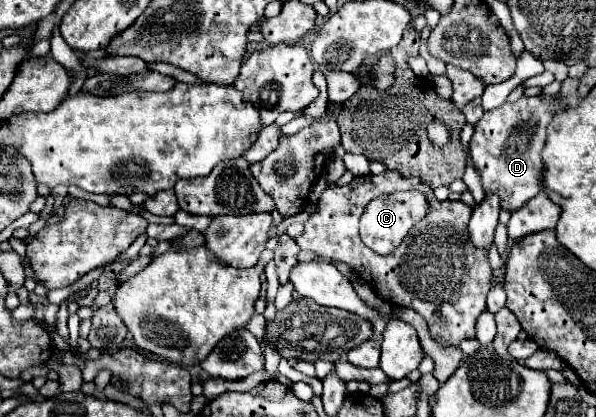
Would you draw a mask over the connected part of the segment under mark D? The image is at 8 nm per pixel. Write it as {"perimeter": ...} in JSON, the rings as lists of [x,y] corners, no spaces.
{"perimeter":[[[566,77],[560,91],[564,99],[544,103],[538,97],[522,97],[516,103],[504,103],[498,109],[486,111],[482,119],[476,123],[474,135],[470,141],[470,157],[482,179],[484,193],[498,195],[502,209],[512,213],[540,193],[542,189],[540,177],[544,167],[544,163],[540,161],[540,149],[544,147],[544,141],[546,141],[546,127],[558,109],[564,111],[580,103],[576,93],[578,85],[580,85],[580,79]]]}

